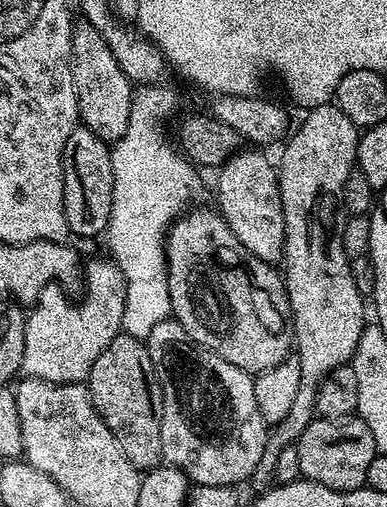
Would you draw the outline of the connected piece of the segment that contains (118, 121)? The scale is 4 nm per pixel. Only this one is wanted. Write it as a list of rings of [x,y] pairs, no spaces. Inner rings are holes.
[[[84,17],[79,18],[79,23],[77,20],[70,28],[68,55],[72,60],[70,72],[74,78],[81,126],[90,127],[92,133],[96,133],[101,139],[119,139],[124,129],[128,129],[132,84],[120,65],[116,65],[116,57],[112,57],[112,49],[108,49],[104,37],[96,33],[96,25],[92,25]]]

